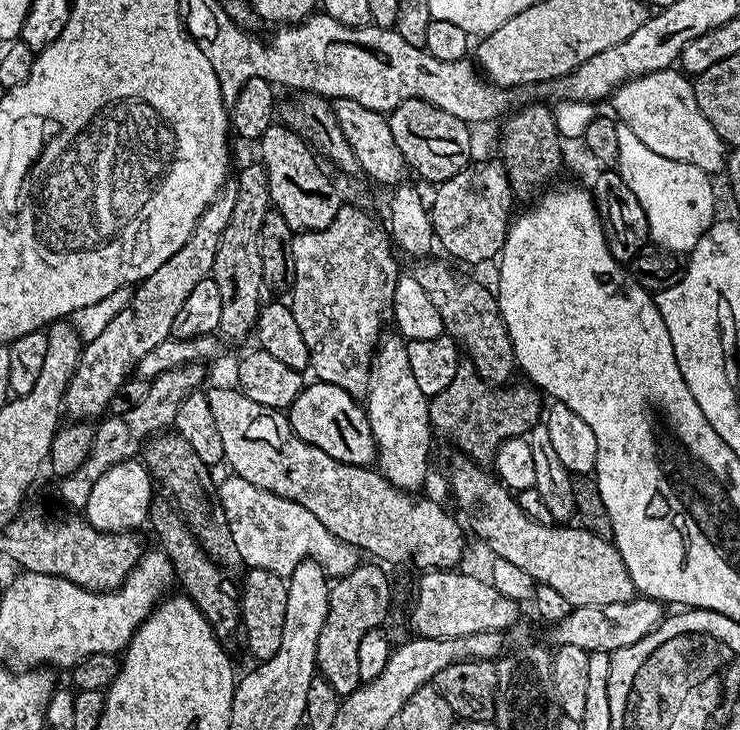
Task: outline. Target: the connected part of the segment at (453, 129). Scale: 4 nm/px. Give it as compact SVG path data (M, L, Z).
M407 100L397 106L393 112L387 113L390 134L394 134L394 142L398 142L398 150L402 150L404 163L412 168L432 186L439 186L443 180L454 178L458 170L469 164L472 152L473 129L463 120L454 118L454 114L446 114L446 110L438 110L430 102Z

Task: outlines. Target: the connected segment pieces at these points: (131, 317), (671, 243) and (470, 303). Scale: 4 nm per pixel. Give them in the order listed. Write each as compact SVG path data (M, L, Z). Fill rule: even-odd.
M225 183L224 187L220 189L220 193L212 199L212 204L206 206L202 218L198 218L186 246L182 246L182 250L178 250L178 254L166 258L166 262L162 262L162 266L158 266L158 270L154 270L154 274L150 274L145 280L135 285L130 302L112 319L110 326L106 326L106 330L102 330L102 334L98 334L98 338L89 340L83 345L76 373L70 378L68 388L64 392L63 411L67 415L68 412L72 415L69 417L80 422L91 421L93 419L91 416L103 417L109 411L109 404L114 398L115 392L125 380L137 371L140 360L146 358L146 354L150 354L150 350L154 350L154 346L158 346L158 342L172 336L174 318L178 314L182 302L186 302L190 290L194 290L194 286L198 286L198 282L211 277L214 258L218 254L218 242L222 238L222 230L226 230L226 226L230 222L230 214L234 214L235 201L235 183Z
M618 123L618 158L616 159L620 177L634 190L634 198L642 202L646 210L646 222L651 243L667 252L691 253L694 246L706 234L714 222L712 211L716 208L716 196L712 193L709 173L689 164L674 162L674 158L662 158L654 154L650 146L638 142L630 126ZM644 172L644 176L640 176Z
M420 258L410 268L410 275L426 290L430 302L434 302L438 314L444 323L447 335L456 341L461 353L466 357L467 363L475 368L483 380L493 386L504 386L513 379L512 371L517 371L518 365L514 346L510 342L510 334L504 325L500 307L496 301L495 291L460 272L451 268L451 263L443 264L437 258Z

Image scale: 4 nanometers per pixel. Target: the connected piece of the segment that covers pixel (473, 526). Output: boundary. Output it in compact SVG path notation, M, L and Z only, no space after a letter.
M463 454L453 457L448 480L460 507L459 515L466 521L467 531L471 535L473 532L492 551L493 557L506 558L506 562L514 562L514 566L526 570L537 582L554 586L572 608L601 608L637 595L630 570L626 570L626 562L622 562L622 554L611 539L595 536L581 526L568 528L572 526L534 522L520 509L519 499L489 469L489 473L484 469L487 467Z

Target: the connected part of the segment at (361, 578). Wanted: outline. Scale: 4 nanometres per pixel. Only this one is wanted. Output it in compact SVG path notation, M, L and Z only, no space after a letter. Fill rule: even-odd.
M357 563L353 572L339 577L331 585L326 622L322 625L322 634L318 634L316 667L322 679L342 698L362 683L358 674L358 645L362 643L362 637L385 623L383 620L392 604L392 588L383 572L385 569L379 563L368 563L372 564Z

